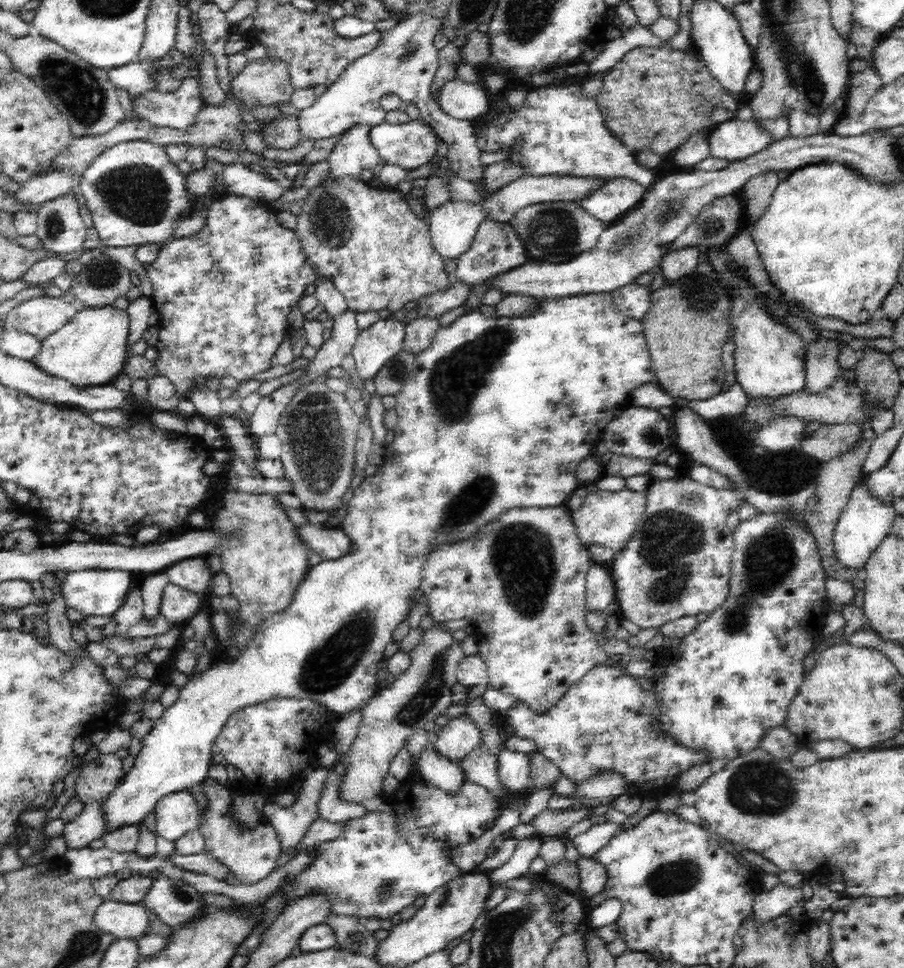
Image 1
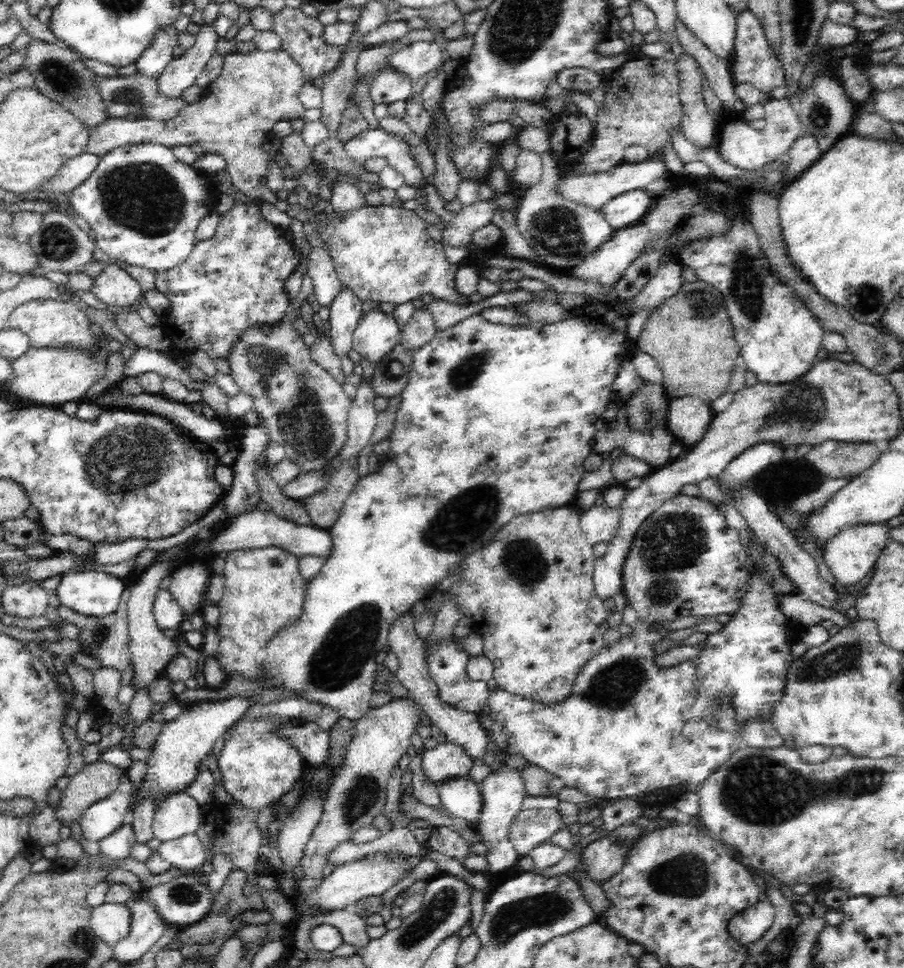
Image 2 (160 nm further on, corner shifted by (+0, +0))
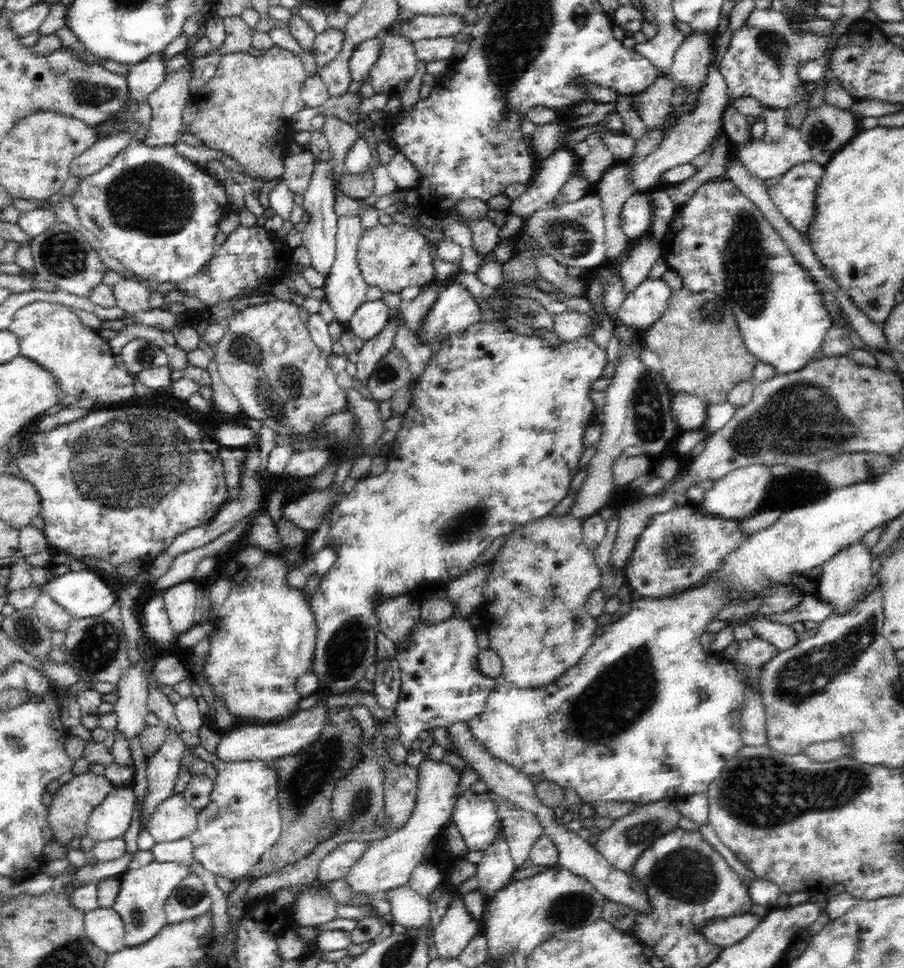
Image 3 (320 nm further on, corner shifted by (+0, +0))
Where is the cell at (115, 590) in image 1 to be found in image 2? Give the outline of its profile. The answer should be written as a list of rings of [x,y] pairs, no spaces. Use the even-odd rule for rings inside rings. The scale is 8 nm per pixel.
[[[71,571],[61,575],[56,594],[62,605],[86,616],[114,612],[125,591],[123,579],[102,571]]]

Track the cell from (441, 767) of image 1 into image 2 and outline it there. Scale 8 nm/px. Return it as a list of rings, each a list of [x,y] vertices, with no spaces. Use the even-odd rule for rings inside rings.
[[[466,776],[447,777],[437,791],[444,807],[455,819],[461,818],[470,828],[478,828],[483,797],[480,785]]]

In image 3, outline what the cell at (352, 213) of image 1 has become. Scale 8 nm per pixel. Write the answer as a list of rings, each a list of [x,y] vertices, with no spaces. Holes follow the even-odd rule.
[[[398,223],[390,226],[378,226],[374,230],[368,230],[362,234],[358,246],[358,265],[362,271],[364,281],[370,286],[378,286],[384,292],[397,292],[406,286],[429,286],[434,283],[436,271],[432,266],[432,248],[430,241],[419,231],[410,227],[404,227]]]

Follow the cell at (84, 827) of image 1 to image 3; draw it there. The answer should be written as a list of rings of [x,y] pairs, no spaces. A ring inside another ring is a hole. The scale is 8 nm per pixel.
[[[131,784],[124,786],[115,786],[113,790],[104,798],[104,801],[90,812],[88,818],[87,834],[94,842],[114,840],[114,838],[123,838],[128,830],[134,814],[134,805],[137,798]]]

